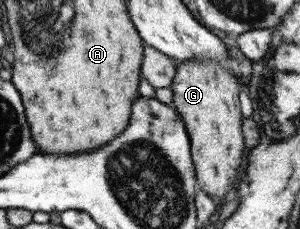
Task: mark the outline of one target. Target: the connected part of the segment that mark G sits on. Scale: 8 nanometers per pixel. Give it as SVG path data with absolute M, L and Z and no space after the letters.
M182 62L177 66L175 76L170 83L172 102L170 106L180 114L184 128L190 139L190 157L194 166L196 186L206 191L216 205L232 187L236 169L240 165L243 151L241 131L242 113L239 108L238 83L235 76L221 62Z

